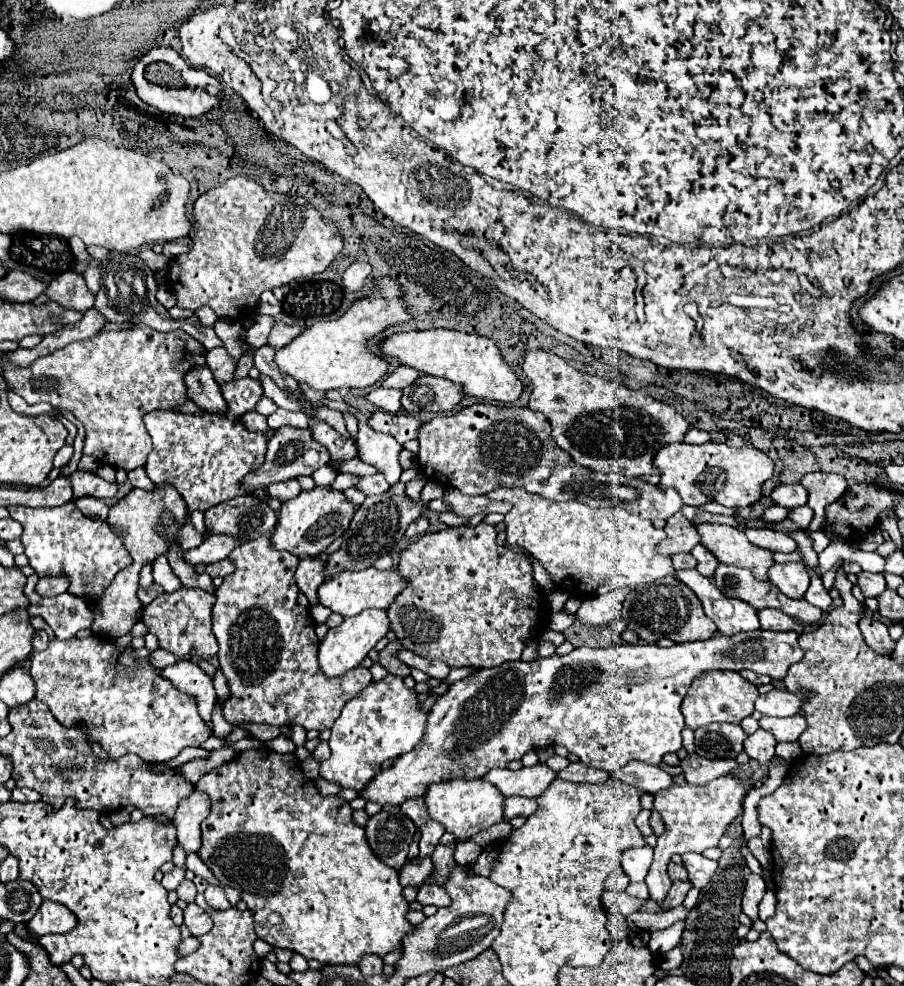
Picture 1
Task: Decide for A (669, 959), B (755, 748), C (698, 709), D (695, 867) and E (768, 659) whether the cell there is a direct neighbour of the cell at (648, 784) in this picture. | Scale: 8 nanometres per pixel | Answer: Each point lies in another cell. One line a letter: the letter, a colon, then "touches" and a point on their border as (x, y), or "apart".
A: apart
B: apart
C: apart
D: apart
E: touches (641, 761)

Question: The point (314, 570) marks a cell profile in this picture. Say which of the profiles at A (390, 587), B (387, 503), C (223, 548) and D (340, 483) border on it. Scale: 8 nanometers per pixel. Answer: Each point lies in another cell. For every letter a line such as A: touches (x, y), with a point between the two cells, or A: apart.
A: touches (318, 589)
B: touches (323, 568)
C: apart
D: apart

